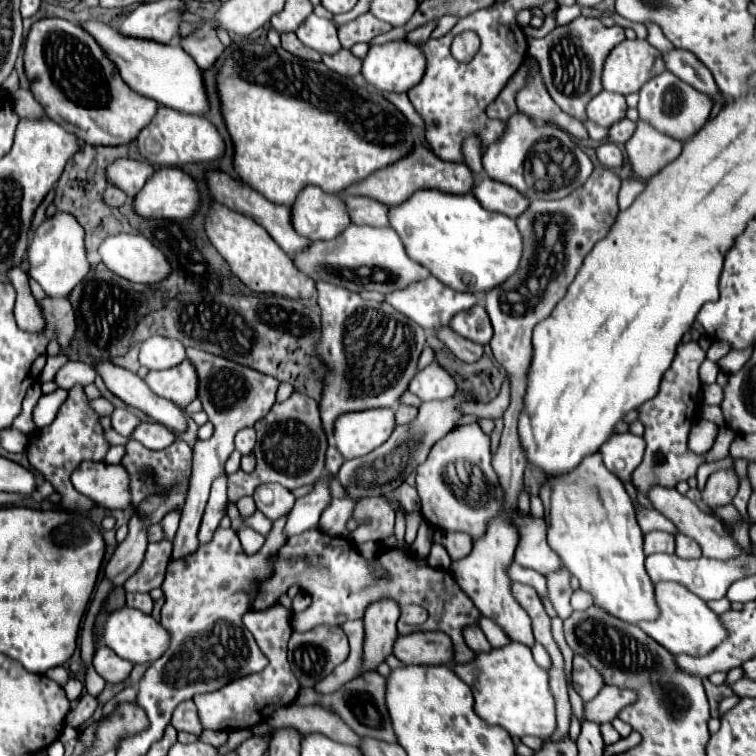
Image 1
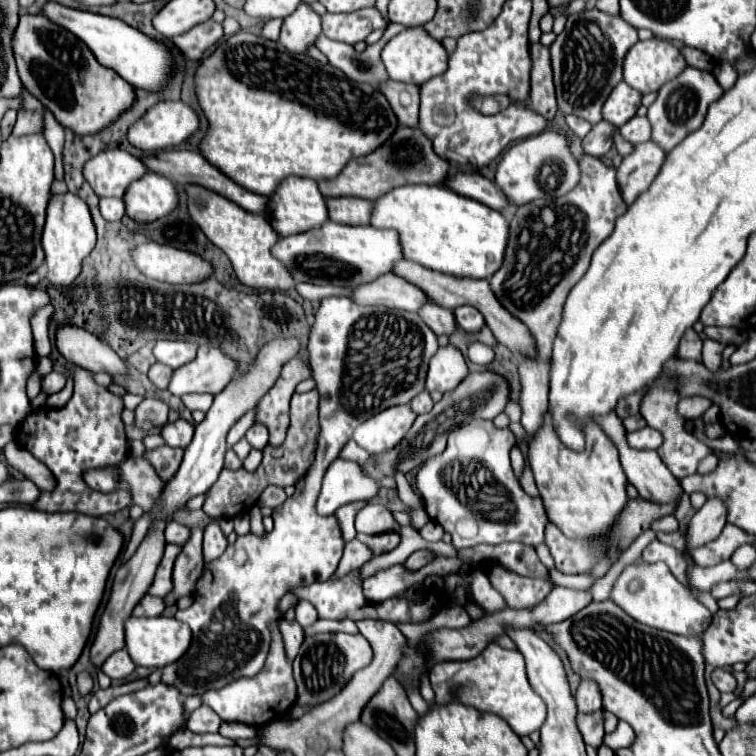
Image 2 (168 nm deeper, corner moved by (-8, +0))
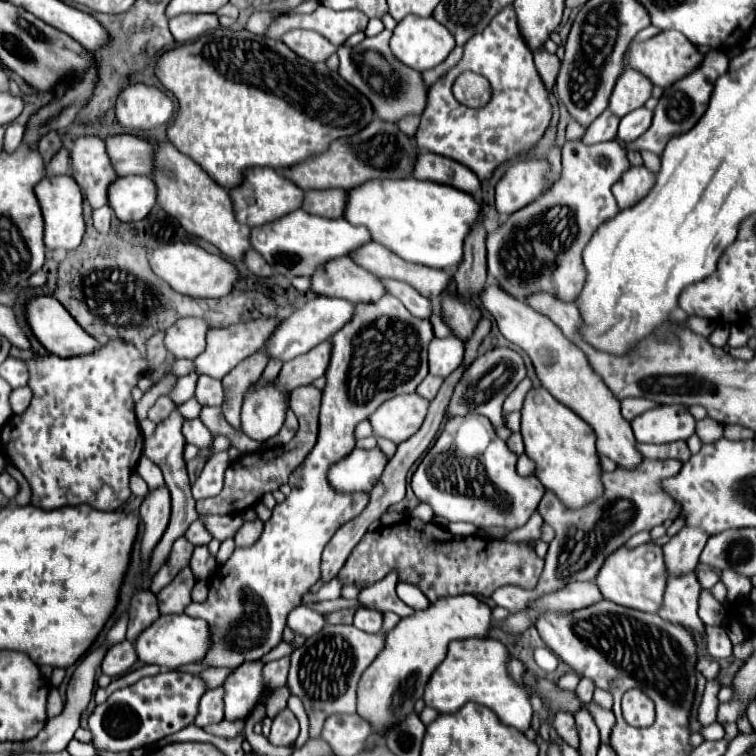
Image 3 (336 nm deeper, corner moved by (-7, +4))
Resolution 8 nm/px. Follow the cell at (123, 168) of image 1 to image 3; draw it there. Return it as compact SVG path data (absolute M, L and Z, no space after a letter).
M79 137L79 139L75 139L73 149L71 149L71 171L73 171L77 185L85 191L93 209L107 205L107 189L117 179L117 175L111 167L111 159L107 159L107 149L105 149L103 139L99 139L99 137Z

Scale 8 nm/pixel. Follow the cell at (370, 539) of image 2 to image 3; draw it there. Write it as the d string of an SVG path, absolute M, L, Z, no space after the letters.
M405 517L395 525L367 531L351 551L347 563L339 571L339 577L345 585L371 585L383 579L391 569L399 569L401 581L419 585L427 599L435 603L439 597L463 593L481 593L489 597L503 585L535 589L539 575L543 573L543 559L539 559L525 543L505 543L479 535L461 537L449 533L441 525Z

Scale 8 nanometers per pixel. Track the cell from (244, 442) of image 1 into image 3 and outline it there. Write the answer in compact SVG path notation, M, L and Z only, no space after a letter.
M275 383L263 385L257 391L247 391L241 409L241 427L253 441L267 441L279 433L285 421L285 395L275 389Z

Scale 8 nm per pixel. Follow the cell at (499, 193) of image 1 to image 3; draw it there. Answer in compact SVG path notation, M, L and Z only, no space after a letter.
M419 153L413 175L417 179L451 185L451 187L465 191L469 195L477 195L481 191L481 181L471 169L467 169L465 165L451 161L447 157L435 155L435 153Z

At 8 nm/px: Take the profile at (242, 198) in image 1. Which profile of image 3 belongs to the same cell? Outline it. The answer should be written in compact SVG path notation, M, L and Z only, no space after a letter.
M133 135L107 137L107 153L119 177L125 175L153 175L155 173L155 145Z

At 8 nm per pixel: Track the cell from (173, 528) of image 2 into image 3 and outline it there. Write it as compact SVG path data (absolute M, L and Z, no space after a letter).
M195 521L195 523L191 523L189 525L189 529L185 531L185 537L193 543L193 545L207 545L213 537L211 537L211 533L203 527L203 523L201 521Z

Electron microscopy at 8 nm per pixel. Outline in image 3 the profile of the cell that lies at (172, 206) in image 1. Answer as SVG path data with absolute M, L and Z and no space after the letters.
M127 175L111 183L109 205L121 221L141 221L157 203L157 187L151 177Z

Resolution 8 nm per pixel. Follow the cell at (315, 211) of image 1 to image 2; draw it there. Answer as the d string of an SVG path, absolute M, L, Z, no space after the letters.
M284 179L284 183L280 183L276 187L276 191L268 197L268 205L270 205L270 225L272 229L280 235L280 237L288 237L288 235L296 235L302 231L308 231L312 227L320 227L324 221L328 221L328 209L326 209L326 201L318 191L316 181L312 179Z

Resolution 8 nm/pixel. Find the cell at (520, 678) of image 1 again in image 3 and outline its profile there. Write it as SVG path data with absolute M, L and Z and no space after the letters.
M491 637L483 639L461 639L449 645L447 657L443 663L433 671L427 689L425 689L425 705L437 709L439 713L455 713L465 703L473 701L479 705L489 707L497 713L501 723L507 723L519 731L527 731L533 715L533 707L529 701L527 691L521 683L511 679L507 665L511 661L511 653L507 647Z

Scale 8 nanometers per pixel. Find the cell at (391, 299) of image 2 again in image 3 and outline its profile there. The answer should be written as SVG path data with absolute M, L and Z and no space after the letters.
M349 257L329 261L321 271L315 271L311 283L317 295L347 299L355 303L377 303L377 299L387 295L383 281L375 273L359 267Z

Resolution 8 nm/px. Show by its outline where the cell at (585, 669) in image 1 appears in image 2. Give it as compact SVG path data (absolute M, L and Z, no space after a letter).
M582 679L582 683L580 683L574 699L576 699L578 713L594 713L594 711L602 709L600 689L596 687L596 683L590 683L586 679Z

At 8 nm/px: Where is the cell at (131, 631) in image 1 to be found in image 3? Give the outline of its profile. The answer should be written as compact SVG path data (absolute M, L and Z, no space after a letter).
M185 613L181 615L161 615L153 625L149 625L137 639L135 651L143 663L159 665L161 669L177 669L187 663L201 661L209 645L209 627L203 619L193 619Z

